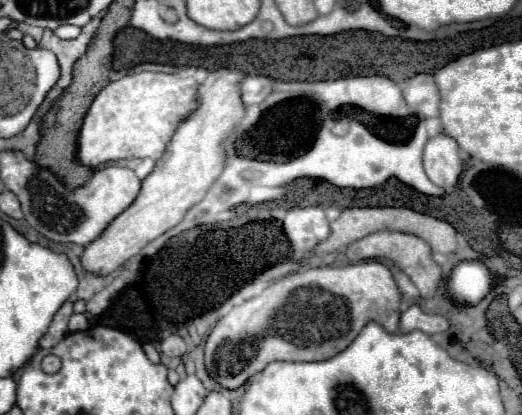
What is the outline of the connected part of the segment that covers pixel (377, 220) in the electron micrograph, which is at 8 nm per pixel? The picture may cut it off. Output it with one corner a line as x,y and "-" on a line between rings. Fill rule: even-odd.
347,208
341,212
341,216
331,222
331,234
327,240
323,240
311,254
323,254
323,252
335,252
341,250
343,246
349,246
355,240
361,240
373,232
381,232
381,230
393,230
393,232
407,232
407,234
415,234
419,238
423,238
433,252
441,252
441,254
451,254
457,248
457,232
451,224
431,218
427,214
419,214
413,212
409,208

